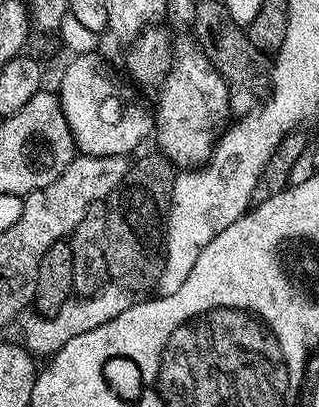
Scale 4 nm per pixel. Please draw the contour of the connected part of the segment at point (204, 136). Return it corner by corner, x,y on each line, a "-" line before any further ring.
198,49
187,51
176,58
171,64
171,70
164,77
158,88
159,104
153,107
154,132
153,139
159,142
158,150
165,156
168,163
179,169
199,169
207,163
215,150
217,136
224,130
223,122
231,111
231,95
227,80
222,79
203,52

